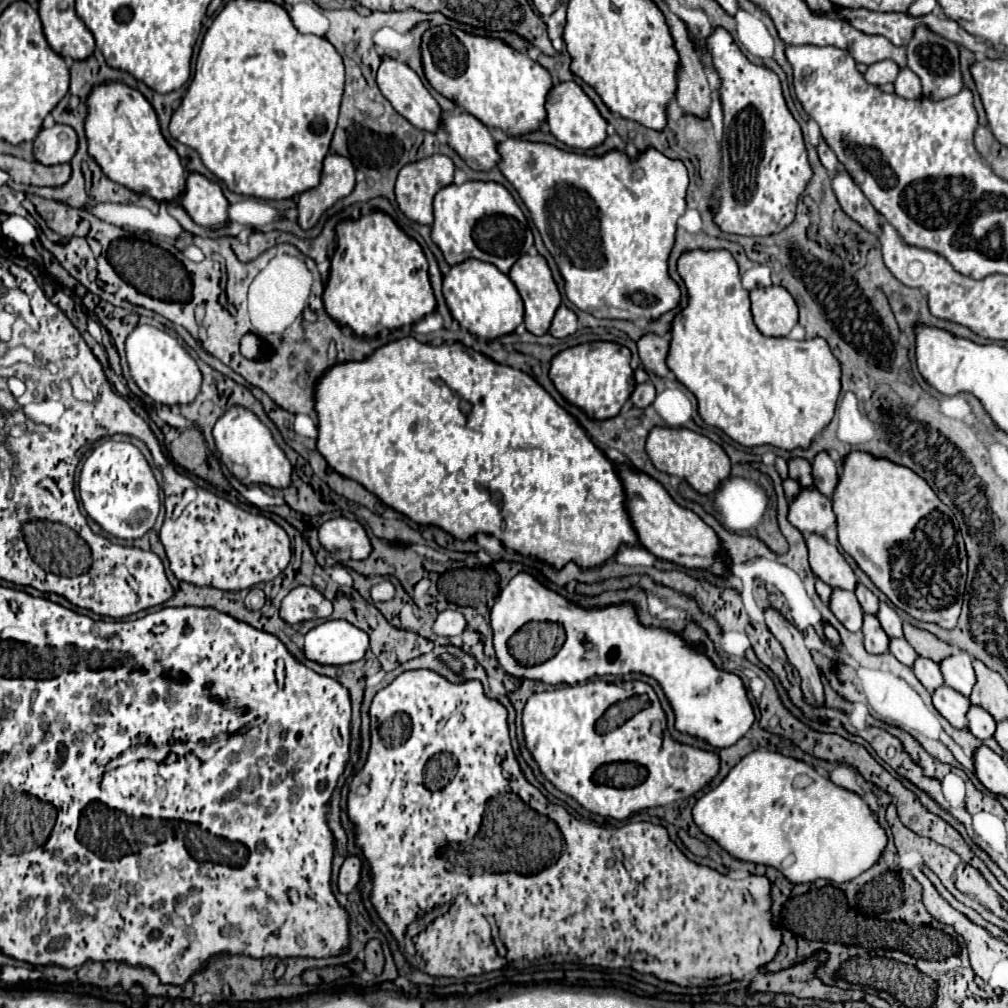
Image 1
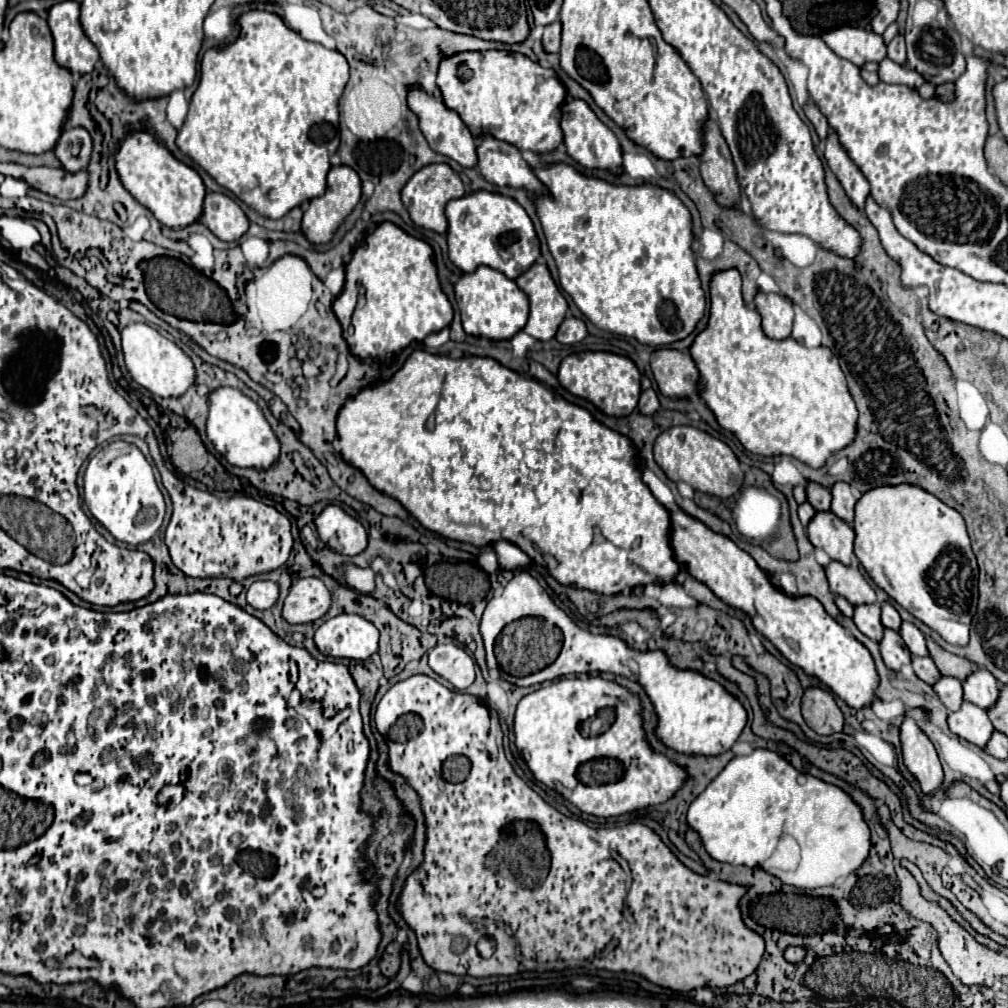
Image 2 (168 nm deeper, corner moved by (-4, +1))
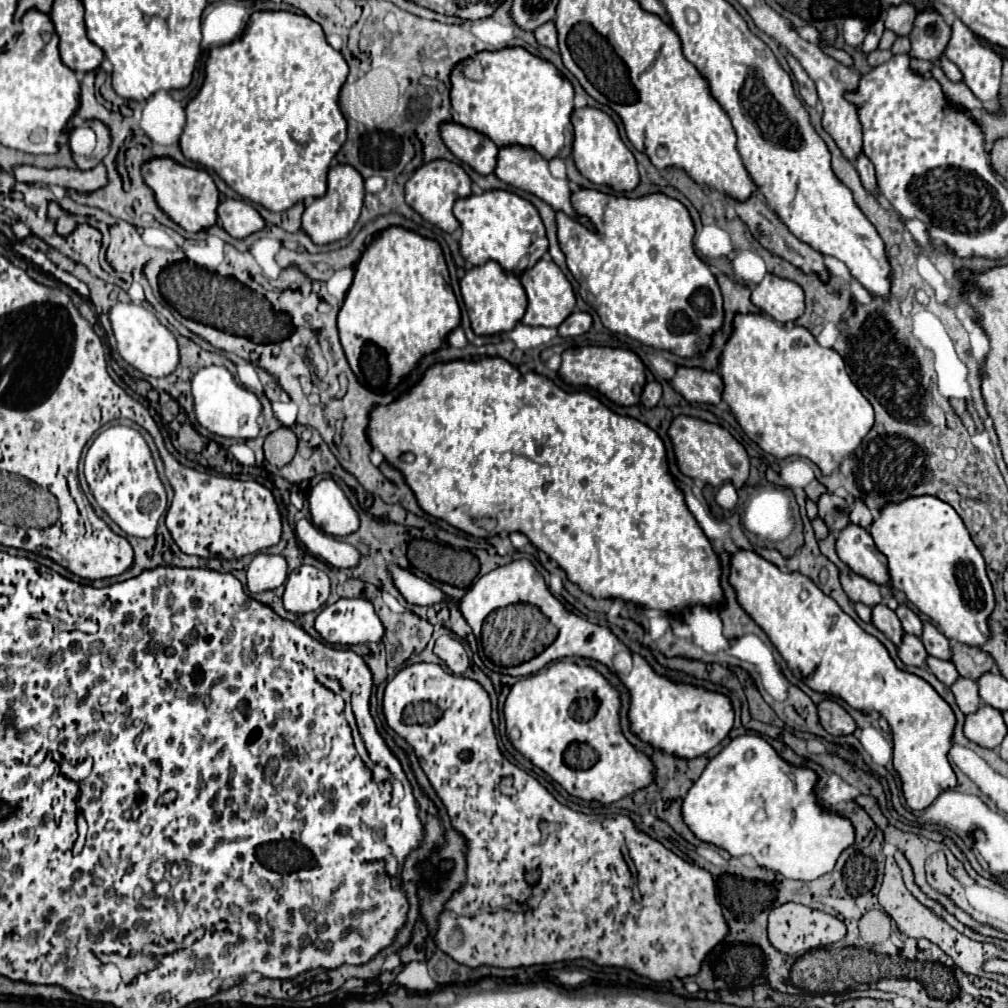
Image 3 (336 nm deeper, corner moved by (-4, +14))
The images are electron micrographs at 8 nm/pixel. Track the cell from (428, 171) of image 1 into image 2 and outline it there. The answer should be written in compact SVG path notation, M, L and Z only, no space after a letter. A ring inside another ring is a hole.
M429 164L425 168L421 168L419 172L415 172L411 176L411 180L405 184L401 198L405 208L409 210L411 220L425 228L425 230L433 230L439 234L447 232L447 218L445 218L445 204L453 198L461 198L465 194L463 182L461 178L449 168L449 164Z

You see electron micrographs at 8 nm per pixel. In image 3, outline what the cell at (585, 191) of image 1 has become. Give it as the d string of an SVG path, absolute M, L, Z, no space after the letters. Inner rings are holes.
M585 187L571 193L571 205L577 217L587 217L595 225L595 231L581 225L577 217L557 211L557 241L567 257L569 271L579 283L581 299L597 311L601 323L613 333L629 335L645 345L667 349L681 357L707 349L711 333L723 321L723 297L715 275L693 249L695 225L687 207L661 191L631 199Z

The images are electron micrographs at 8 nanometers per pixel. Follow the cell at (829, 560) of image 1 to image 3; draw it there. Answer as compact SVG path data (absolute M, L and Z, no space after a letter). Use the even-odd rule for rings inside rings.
M851 571L847 575L841 573L839 579L841 579L841 585L843 585L843 589L845 589L845 593L849 595L851 601L861 601L869 607L873 607L881 601L879 585L873 583L871 579L863 577L863 575L857 575L855 571Z

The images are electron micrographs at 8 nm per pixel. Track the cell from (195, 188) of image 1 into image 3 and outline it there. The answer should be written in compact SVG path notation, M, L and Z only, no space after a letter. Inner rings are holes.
M223 197L219 201L217 215L219 215L223 229L231 237L237 237L237 239L243 239L265 227L265 221L261 219L261 215L249 203L241 201L241 199Z

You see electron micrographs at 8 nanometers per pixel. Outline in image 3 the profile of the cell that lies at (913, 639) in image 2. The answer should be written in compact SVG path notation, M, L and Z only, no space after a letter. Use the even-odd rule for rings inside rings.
M923 621L923 633L921 633L921 641L925 645L925 651L933 657L939 657L939 659L949 659L951 653L949 653L949 639L939 633L931 621Z

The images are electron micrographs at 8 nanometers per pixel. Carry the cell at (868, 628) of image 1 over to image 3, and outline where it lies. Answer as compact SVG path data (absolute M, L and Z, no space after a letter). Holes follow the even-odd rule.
M903 633L903 639L901 643L897 645L897 655L899 659L905 663L905 665L915 665L915 667L927 667L925 665L925 657L927 657L927 651L923 649L923 643L919 641L917 635L909 635L909 633Z

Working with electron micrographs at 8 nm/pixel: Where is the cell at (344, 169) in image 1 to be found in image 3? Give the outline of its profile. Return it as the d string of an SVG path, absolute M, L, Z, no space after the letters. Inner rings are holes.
M335 165L329 171L327 177L327 193L323 197L313 199L303 213L303 231L313 239L317 245L325 245L337 239L343 239L349 235L349 231L355 227L361 207L363 207L363 177L361 173L351 165Z

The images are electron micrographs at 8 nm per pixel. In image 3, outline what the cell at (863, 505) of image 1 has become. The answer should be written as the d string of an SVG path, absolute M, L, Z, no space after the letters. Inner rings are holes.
M933 495L907 497L899 503L887 503L885 507L881 507L879 517L871 523L869 533L877 549L887 557L887 573L891 577L893 587L897 591L903 591L921 613L939 623L939 629L945 637L953 637L959 643L967 643L973 647L979 647L983 645L983 641L987 641L987 617L995 605L993 587L985 573L983 555L975 547L963 519L949 503Z

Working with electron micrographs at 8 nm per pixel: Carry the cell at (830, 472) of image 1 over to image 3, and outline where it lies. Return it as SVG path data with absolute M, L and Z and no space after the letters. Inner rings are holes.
M851 499L851 513L849 513L849 519L851 519L851 523L857 523L857 525L861 525L861 527L869 527L871 525L871 521L873 521L873 515L871 515L871 511L867 509L867 505L865 505L865 501L863 499Z

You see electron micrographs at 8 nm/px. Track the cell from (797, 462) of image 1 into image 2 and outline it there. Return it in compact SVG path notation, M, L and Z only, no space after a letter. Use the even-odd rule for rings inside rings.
M807 484L807 500L815 508L815 512L831 510L831 492L819 484Z

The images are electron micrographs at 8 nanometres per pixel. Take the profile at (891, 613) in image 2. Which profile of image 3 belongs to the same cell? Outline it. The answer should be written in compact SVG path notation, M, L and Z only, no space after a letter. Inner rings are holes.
M899 605L895 609L895 613L897 613L897 617L899 617L899 621L901 621L903 629L905 629L905 633L915 633L919 637L919 633L921 633L921 619L909 607L905 607L905 605Z

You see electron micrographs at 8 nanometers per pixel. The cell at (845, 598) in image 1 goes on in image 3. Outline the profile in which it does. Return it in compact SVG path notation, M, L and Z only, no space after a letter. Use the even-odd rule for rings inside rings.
M879 603L873 607L871 621L881 633L885 633L895 645L899 645L899 637L903 635L903 629L899 625L899 619L895 617L895 611L891 611L887 605Z

